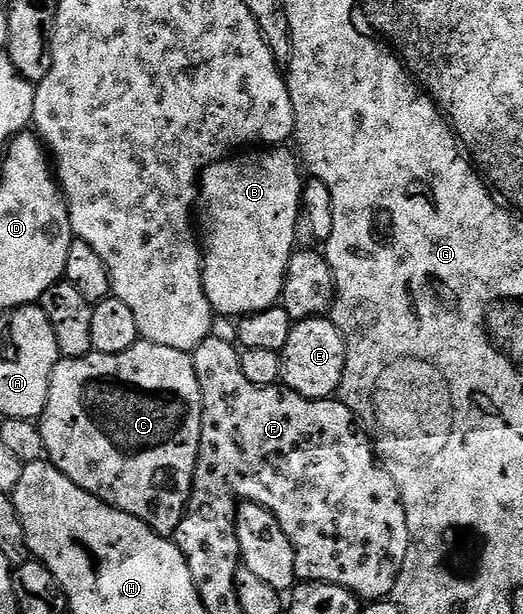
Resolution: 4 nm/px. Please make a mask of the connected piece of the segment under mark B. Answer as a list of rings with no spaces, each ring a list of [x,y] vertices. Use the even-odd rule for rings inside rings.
[[[262,147],[257,151],[242,151],[212,163],[202,172],[196,221],[201,232],[202,229],[206,232],[206,241],[204,237],[202,245],[202,278],[208,303],[215,314],[241,319],[249,313],[273,309],[279,304],[290,255],[296,249],[293,232],[296,231],[296,219],[302,207],[304,184],[299,158],[288,150],[286,147]]]

